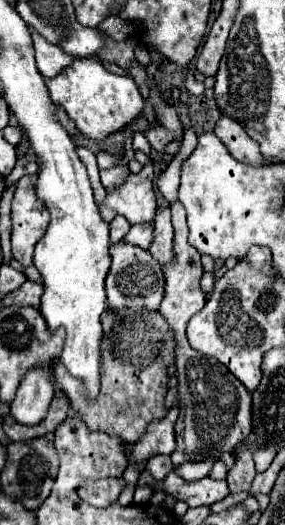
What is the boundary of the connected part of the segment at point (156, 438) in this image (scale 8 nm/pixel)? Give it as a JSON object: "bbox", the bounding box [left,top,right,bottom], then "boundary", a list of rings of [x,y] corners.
{"bbox":[130,400,179,464],"boundary":[[[176,400],[173,407],[168,411],[168,416],[150,424],[146,436],[132,446],[130,452],[130,462],[142,464],[150,456],[156,454],[172,454],[176,450],[176,440],[174,440],[174,424],[179,415],[179,403]]]}

